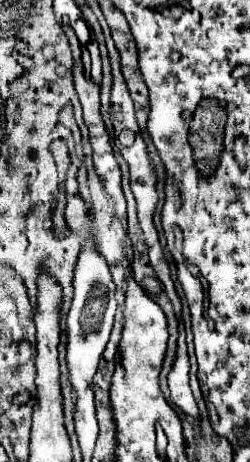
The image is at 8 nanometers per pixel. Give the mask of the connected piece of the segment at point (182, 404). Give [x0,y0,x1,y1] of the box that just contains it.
[168,356,200,420]

